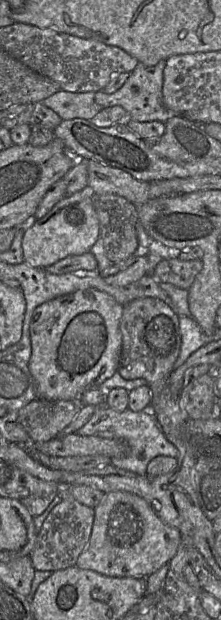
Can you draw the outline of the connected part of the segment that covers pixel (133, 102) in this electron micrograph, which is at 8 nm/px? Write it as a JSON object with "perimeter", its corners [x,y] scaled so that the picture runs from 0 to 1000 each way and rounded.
{"perimeter":[[[747,97],[688,108],[624,102],[538,145],[507,152],[430,148],[425,161],[462,174],[548,171],[579,190],[620,197],[747,198],[783,184],[733,165],[742,108]]]}

